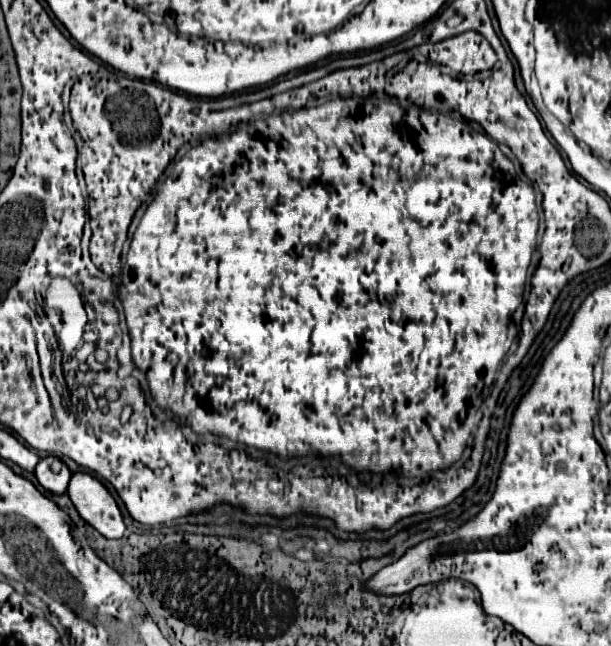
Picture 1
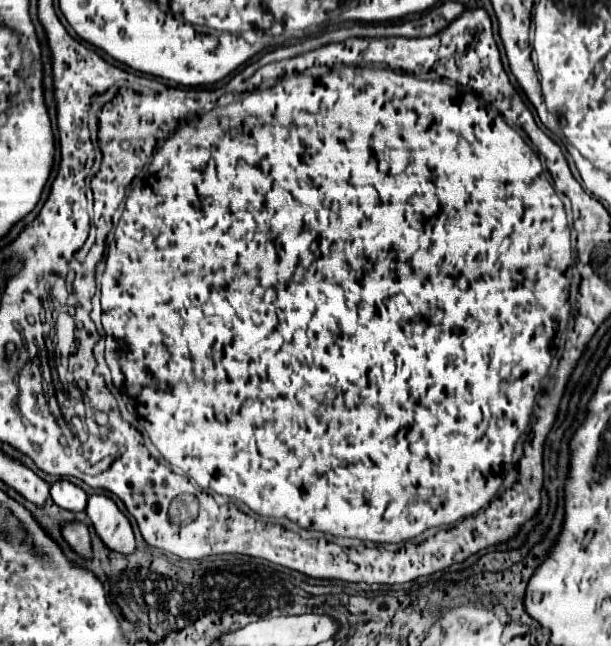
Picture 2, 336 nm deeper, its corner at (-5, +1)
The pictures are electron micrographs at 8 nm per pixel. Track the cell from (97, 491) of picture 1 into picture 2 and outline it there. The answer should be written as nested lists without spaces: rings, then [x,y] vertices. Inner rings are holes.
[[[94,494],[88,498],[86,506],[88,518],[92,520],[92,526],[100,540],[114,552],[120,554],[132,554],[134,544],[134,532],[130,526],[130,520],[118,510],[118,506],[104,494]]]

